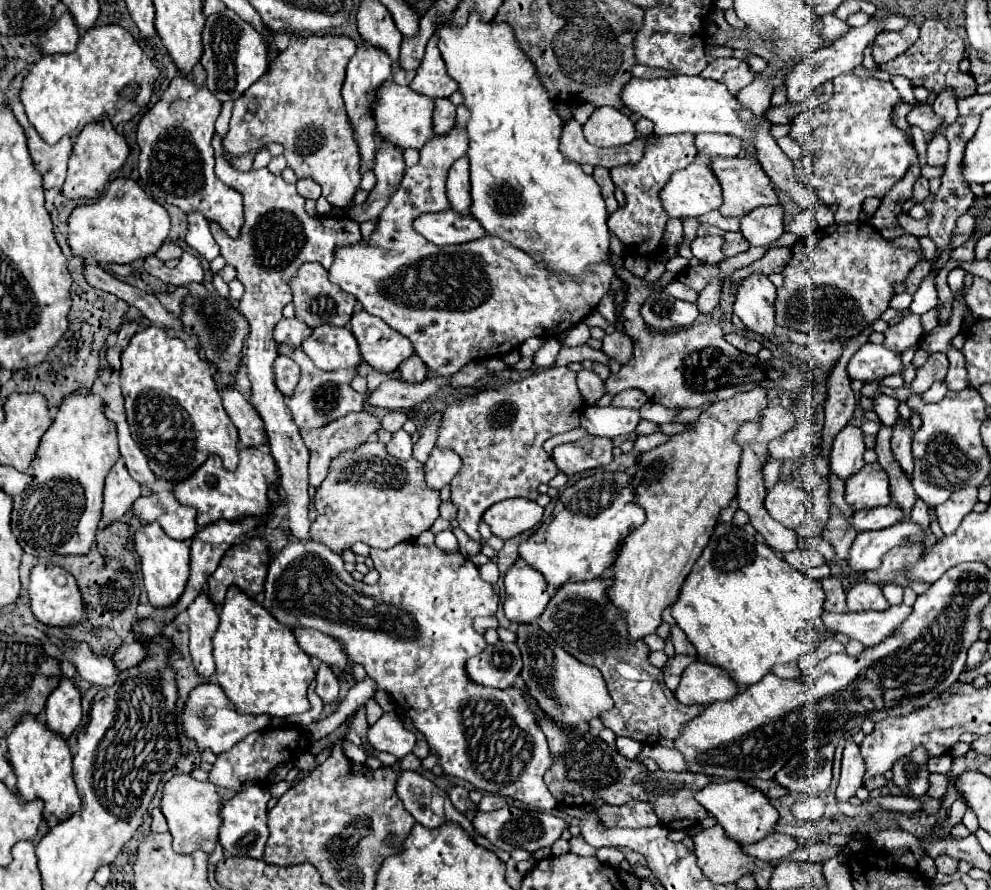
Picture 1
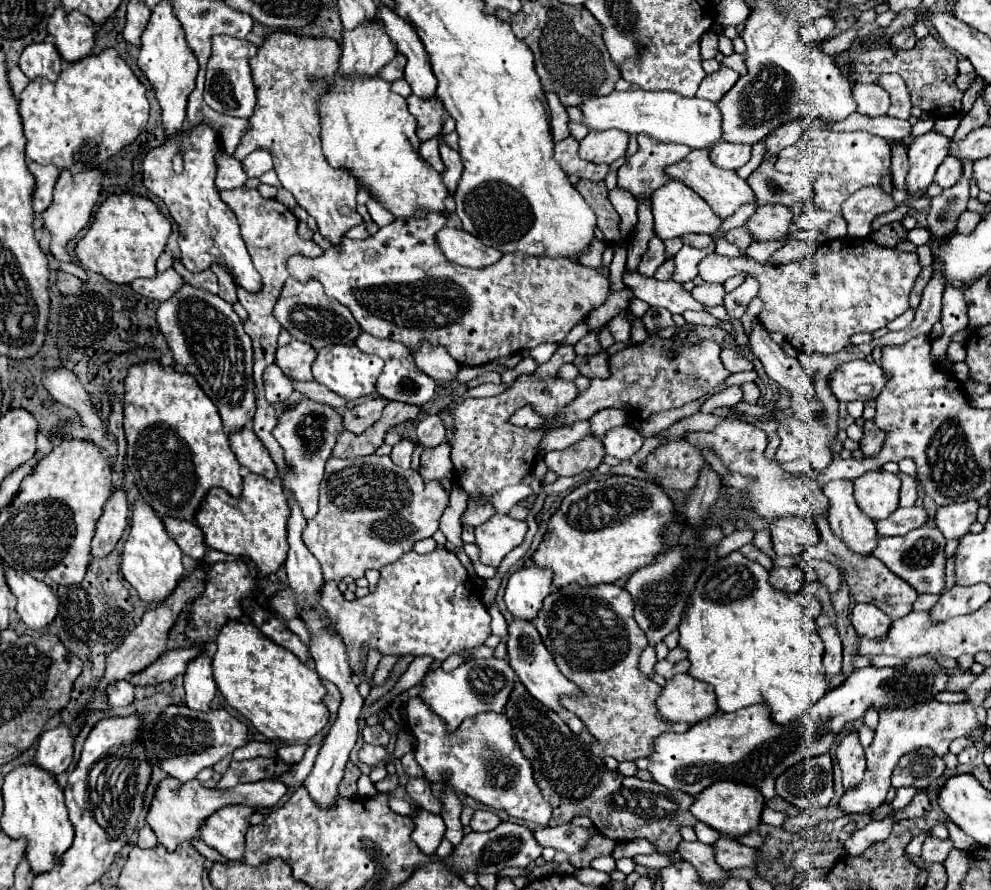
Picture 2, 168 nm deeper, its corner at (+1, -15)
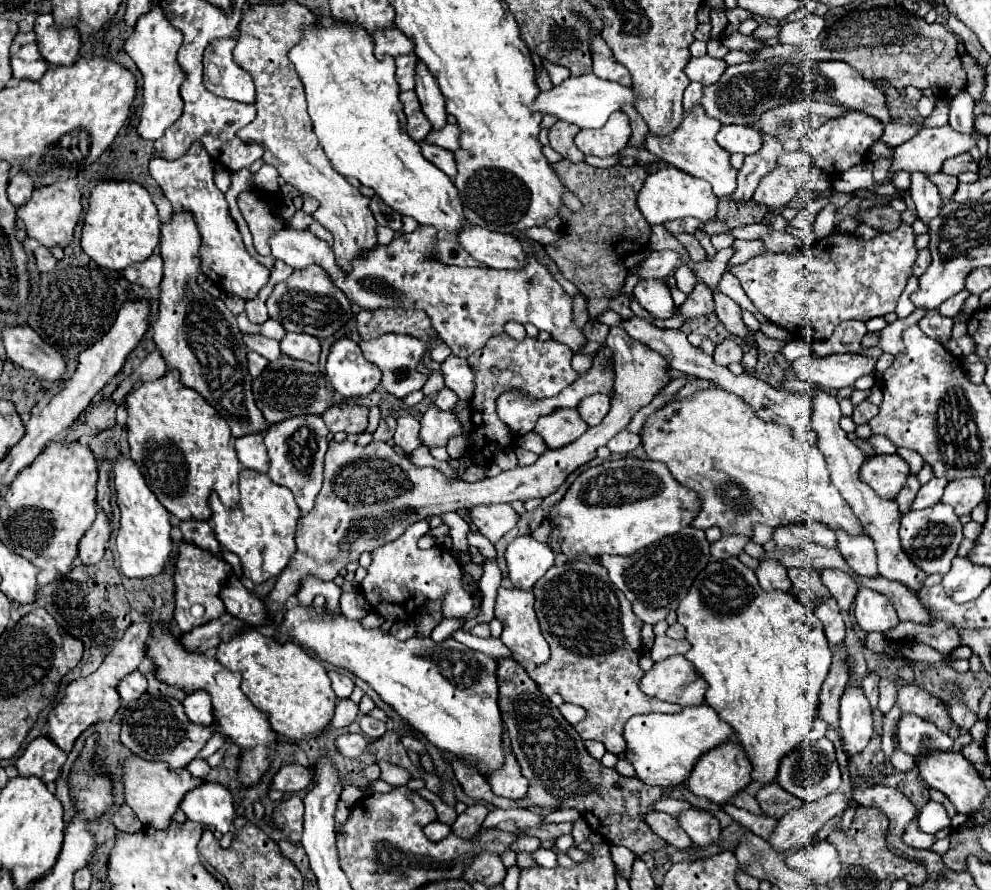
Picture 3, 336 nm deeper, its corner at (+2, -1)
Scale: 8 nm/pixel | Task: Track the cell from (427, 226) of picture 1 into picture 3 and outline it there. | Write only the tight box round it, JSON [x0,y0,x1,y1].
[456,226,528,270]

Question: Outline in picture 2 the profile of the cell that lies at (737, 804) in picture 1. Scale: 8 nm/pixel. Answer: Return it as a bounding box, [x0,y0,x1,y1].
[691,782,765,838]

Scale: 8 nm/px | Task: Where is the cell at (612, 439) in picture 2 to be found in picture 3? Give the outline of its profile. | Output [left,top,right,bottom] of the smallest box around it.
[606,430,642,454]

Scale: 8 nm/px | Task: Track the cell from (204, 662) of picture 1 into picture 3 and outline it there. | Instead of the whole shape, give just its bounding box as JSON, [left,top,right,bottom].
[184,690,214,726]

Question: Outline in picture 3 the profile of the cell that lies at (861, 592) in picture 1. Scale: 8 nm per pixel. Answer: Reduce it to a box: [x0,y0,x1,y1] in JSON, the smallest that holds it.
[854,588,898,632]

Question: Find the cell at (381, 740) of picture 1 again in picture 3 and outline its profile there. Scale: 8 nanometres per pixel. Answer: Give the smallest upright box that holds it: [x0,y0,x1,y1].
[334,734,368,758]

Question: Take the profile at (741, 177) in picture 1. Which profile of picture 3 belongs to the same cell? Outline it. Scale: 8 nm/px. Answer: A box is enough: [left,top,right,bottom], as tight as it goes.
[644,106,736,198]

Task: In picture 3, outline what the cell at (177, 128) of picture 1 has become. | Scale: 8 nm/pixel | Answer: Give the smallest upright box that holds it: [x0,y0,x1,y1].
[150,142,270,300]

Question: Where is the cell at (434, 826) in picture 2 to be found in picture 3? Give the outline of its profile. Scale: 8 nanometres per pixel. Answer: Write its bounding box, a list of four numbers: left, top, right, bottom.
[424,822,450,842]

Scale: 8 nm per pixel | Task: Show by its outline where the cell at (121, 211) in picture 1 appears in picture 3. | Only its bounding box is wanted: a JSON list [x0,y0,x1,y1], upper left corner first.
[82,180,160,270]

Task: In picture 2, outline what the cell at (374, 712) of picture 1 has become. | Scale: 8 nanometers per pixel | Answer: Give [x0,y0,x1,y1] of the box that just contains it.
[363,726,391,744]

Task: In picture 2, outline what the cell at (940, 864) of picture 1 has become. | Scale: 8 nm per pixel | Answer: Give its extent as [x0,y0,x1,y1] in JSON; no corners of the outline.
[921,836,953,864]

